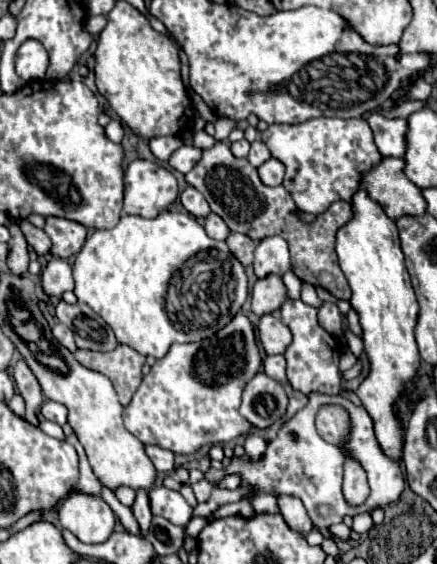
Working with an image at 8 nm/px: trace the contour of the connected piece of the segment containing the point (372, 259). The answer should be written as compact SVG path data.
M361 186L351 198L351 212L353 218L337 230L335 250L339 256L339 266L347 276L349 288L353 292L349 304L359 316L363 330L361 340L365 344L365 354L369 360L369 374L359 384L357 396L373 418L373 428L381 450L393 462L401 462L405 426L403 422L397 422L393 406L397 406L397 398L401 398L405 384L417 376L421 364L413 336L419 304L409 280L409 272L405 268L395 220L391 220L381 204L369 198L367 190Z

